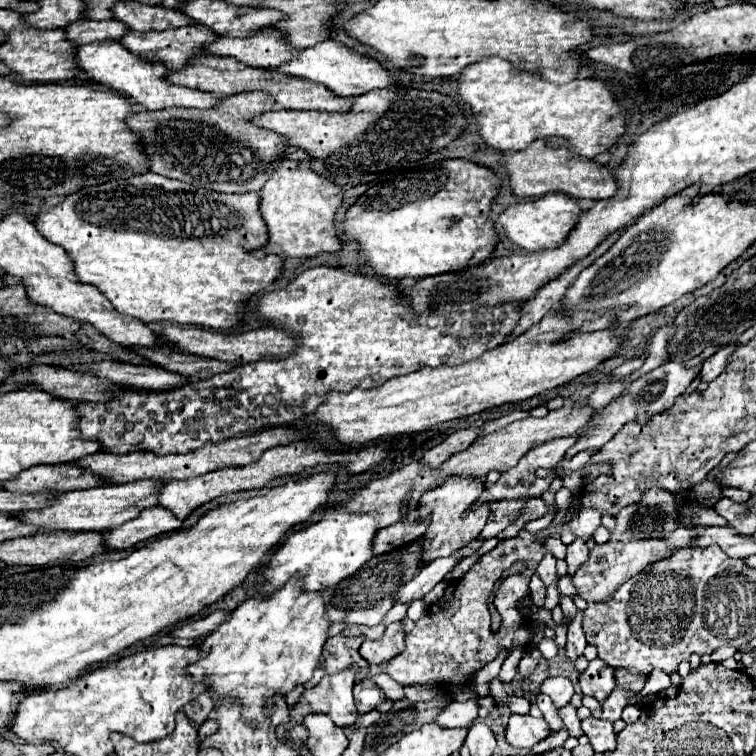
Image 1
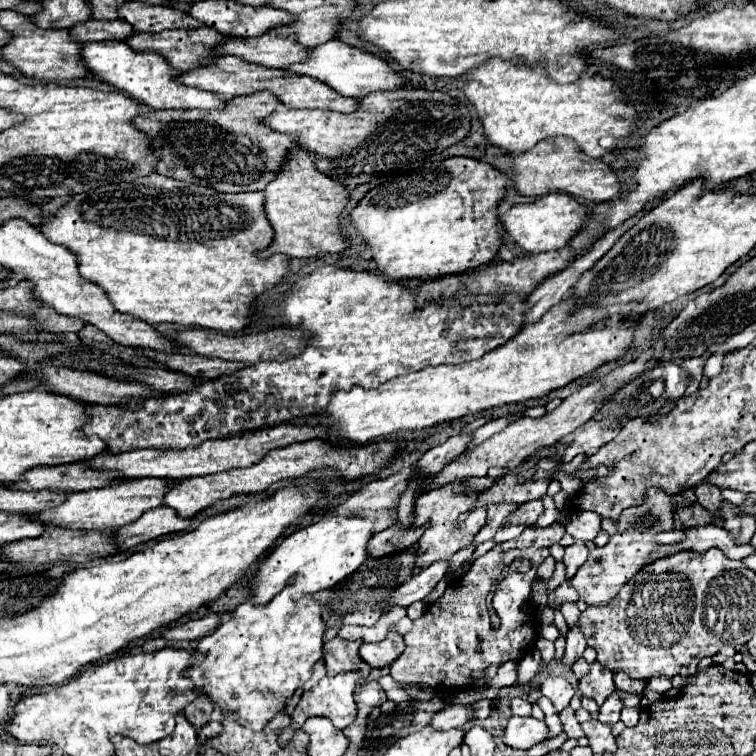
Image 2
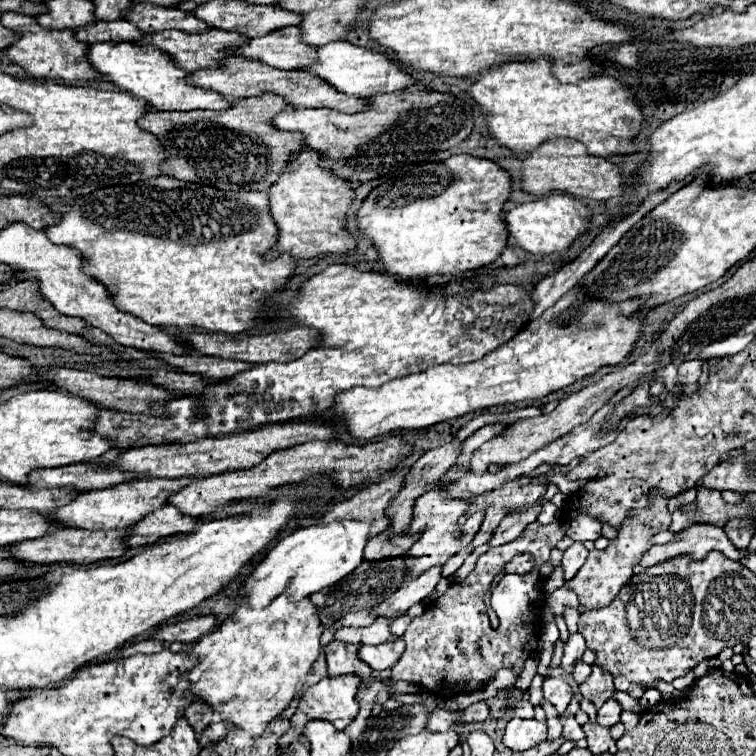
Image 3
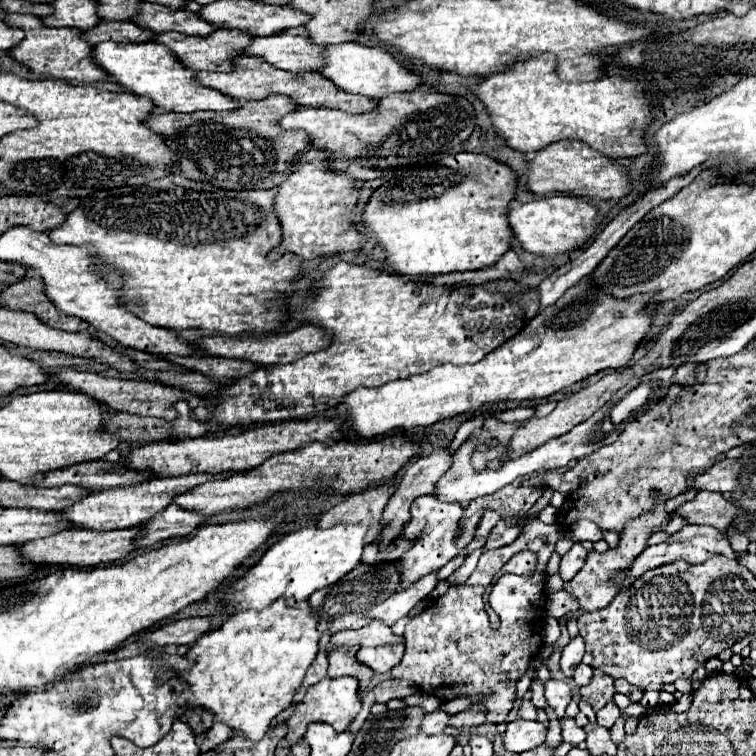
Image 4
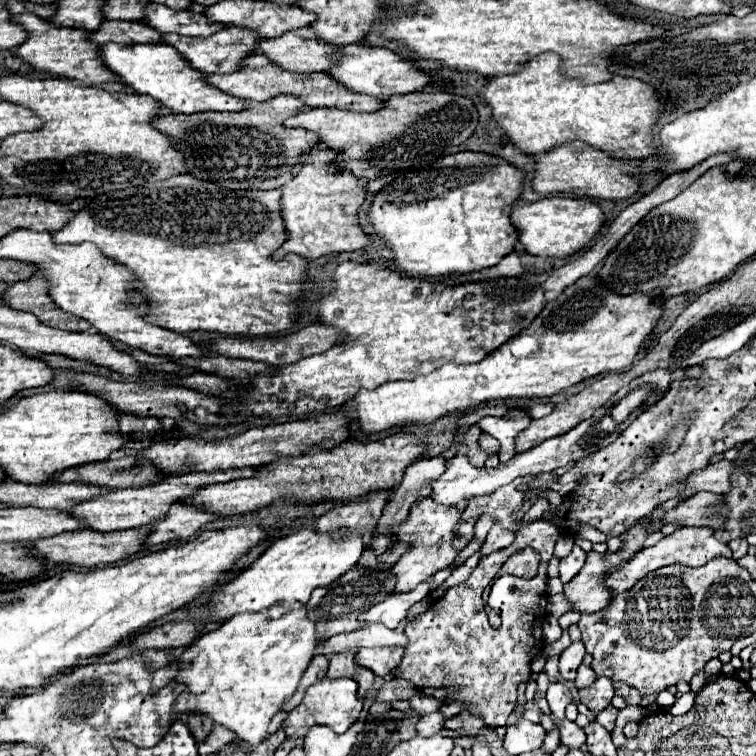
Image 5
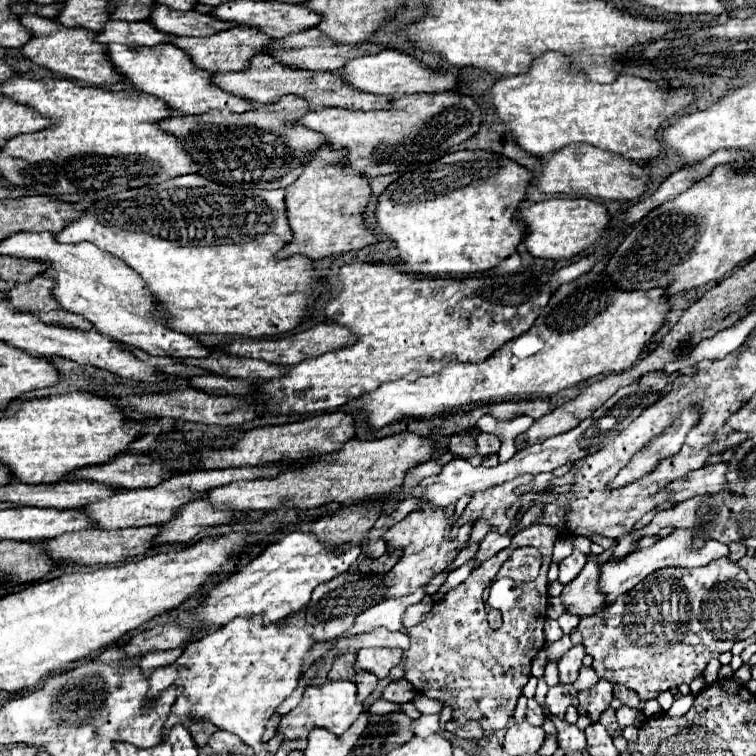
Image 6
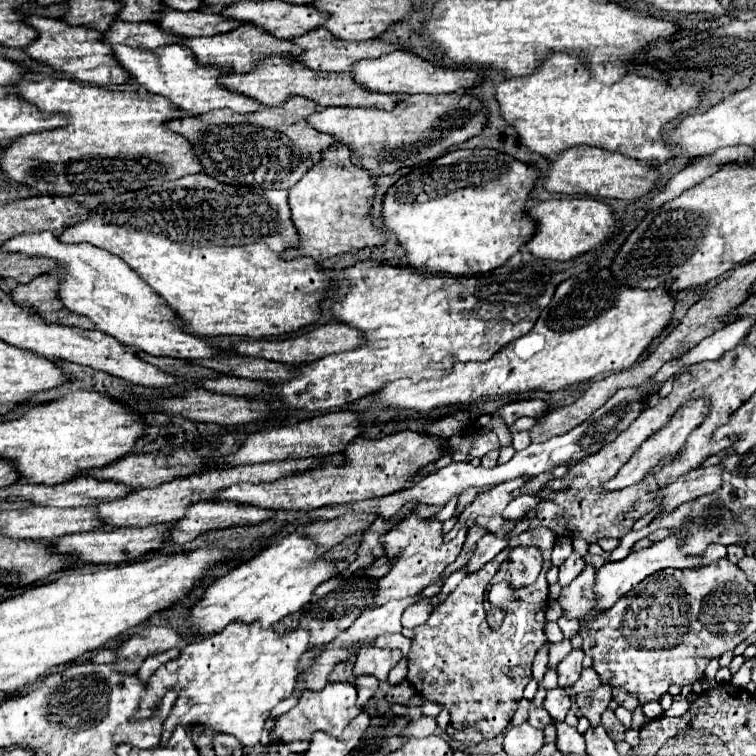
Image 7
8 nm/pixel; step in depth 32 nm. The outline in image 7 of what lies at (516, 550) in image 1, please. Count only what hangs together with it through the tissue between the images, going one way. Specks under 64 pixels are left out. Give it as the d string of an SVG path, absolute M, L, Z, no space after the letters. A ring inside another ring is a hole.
M536 528L532 532L522 532L520 536L514 536L508 548L504 548L482 570L468 574L458 584L458 588L446 598L446 602L434 608L430 618L422 626L414 628L416 636L408 652L406 680L426 700L446 706L452 718L450 724L456 730L474 726L478 732L482 732L484 740L492 740L510 724L510 718L514 716L518 702L522 700L522 692L526 684L532 680L532 660L538 648L546 642L546 572L552 566L552 540L556 542L556 536L552 538L552 532L548 532L548 528ZM514 546L536 546L542 550L542 576L538 576L538 580L532 586L520 590L510 590L504 584L496 586L496 606L506 608L506 618L498 630L492 630L486 622L482 596L488 582L498 572L502 560Z

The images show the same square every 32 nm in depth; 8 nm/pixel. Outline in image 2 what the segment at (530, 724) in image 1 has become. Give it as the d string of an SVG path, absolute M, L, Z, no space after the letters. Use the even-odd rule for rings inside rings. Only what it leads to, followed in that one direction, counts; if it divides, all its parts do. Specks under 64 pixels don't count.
M512 716L508 720L502 740L506 746L518 748L518 750L528 750L546 738L548 738L548 726L542 720L536 720L532 716L530 718Z

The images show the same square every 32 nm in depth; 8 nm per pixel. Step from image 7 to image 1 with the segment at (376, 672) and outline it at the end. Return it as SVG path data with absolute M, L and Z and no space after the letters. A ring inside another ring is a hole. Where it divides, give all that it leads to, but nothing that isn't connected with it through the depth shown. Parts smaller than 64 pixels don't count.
M394 622L386 628L384 636L376 642L366 640L360 646L360 656L368 662L368 664L384 664L388 660L392 660L394 656L398 656L404 650L404 632L402 632L402 624Z

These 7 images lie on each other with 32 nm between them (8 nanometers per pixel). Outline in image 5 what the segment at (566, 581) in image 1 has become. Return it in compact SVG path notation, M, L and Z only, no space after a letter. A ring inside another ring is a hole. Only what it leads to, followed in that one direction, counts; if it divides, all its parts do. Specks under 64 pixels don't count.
M556 594L556 596L548 598L548 616L560 618L568 610L572 610L572 604L564 598L564 594Z

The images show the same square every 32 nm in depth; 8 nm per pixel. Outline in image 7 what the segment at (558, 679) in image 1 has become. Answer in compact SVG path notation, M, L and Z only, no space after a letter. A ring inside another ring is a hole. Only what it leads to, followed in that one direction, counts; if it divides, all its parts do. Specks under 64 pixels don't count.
M554 688L554 690L550 690L546 694L544 710L552 716L552 720L562 722L570 708L572 708L572 700L570 700L570 696L568 696L568 692L564 688Z

